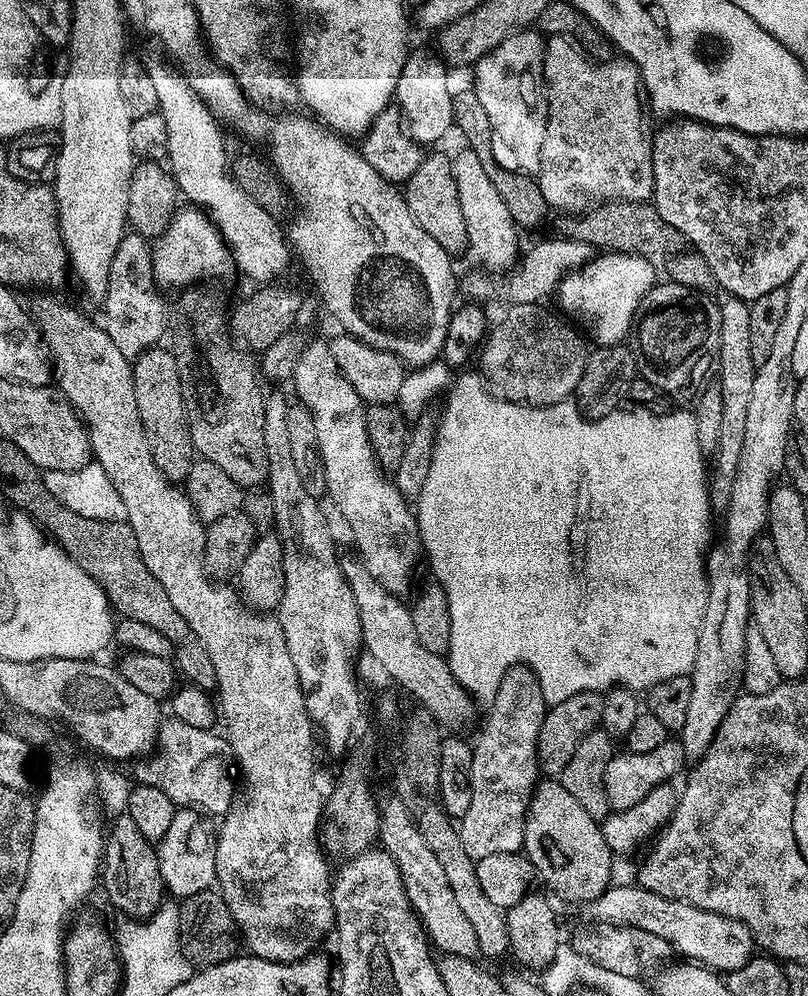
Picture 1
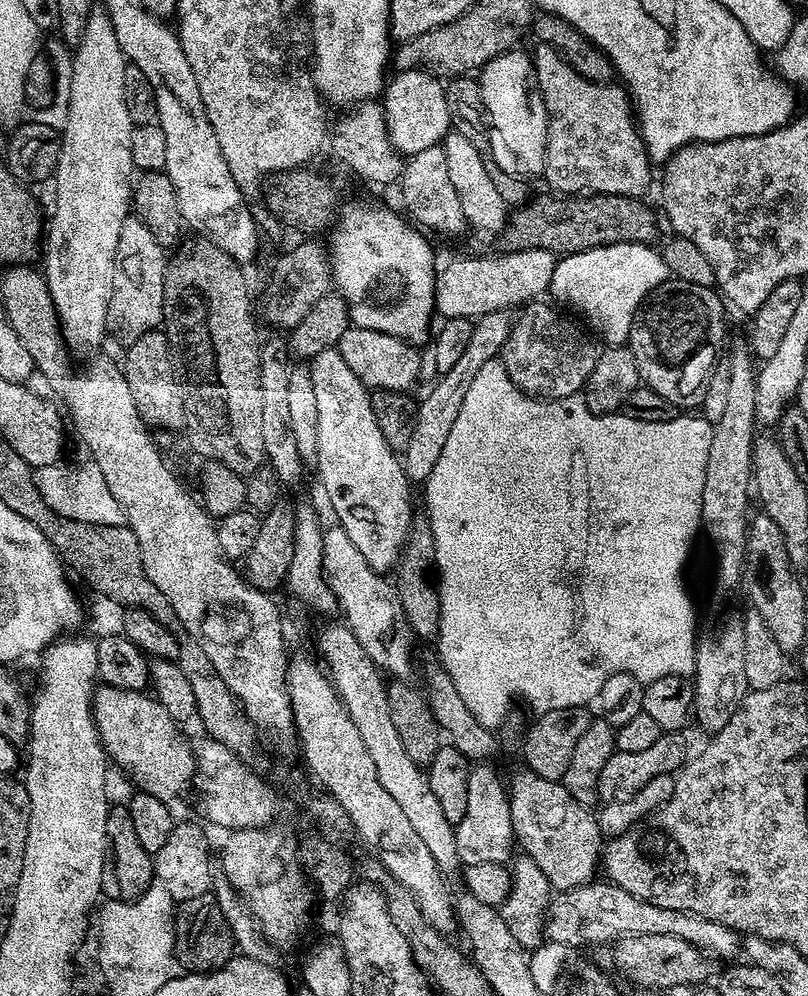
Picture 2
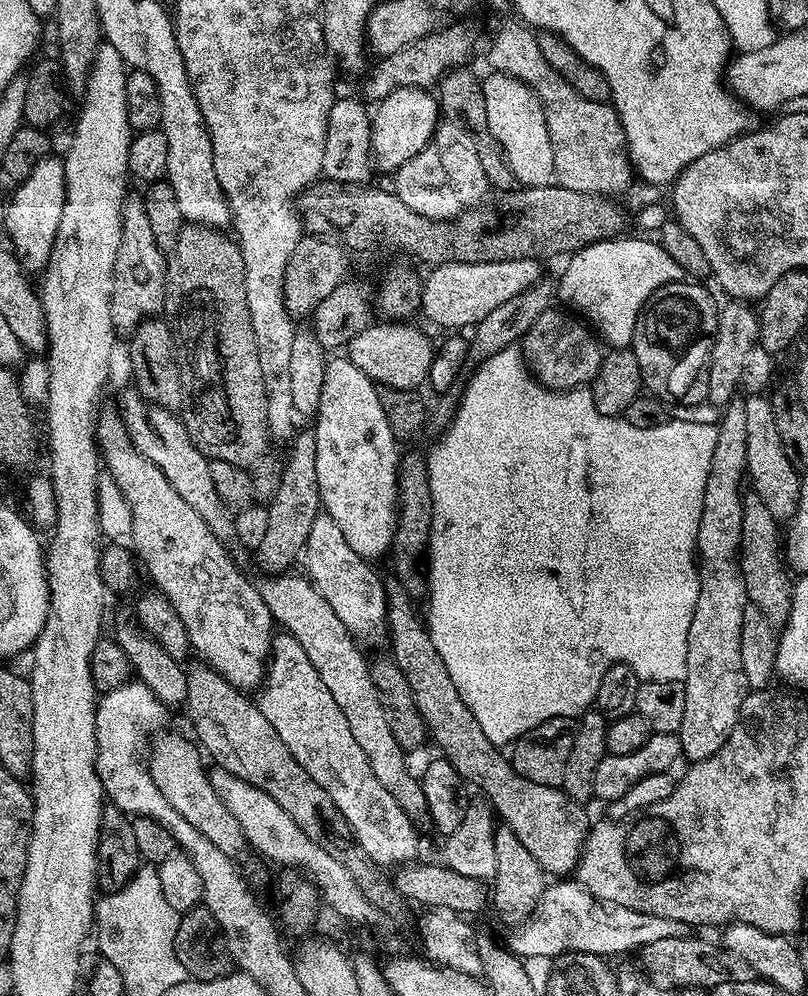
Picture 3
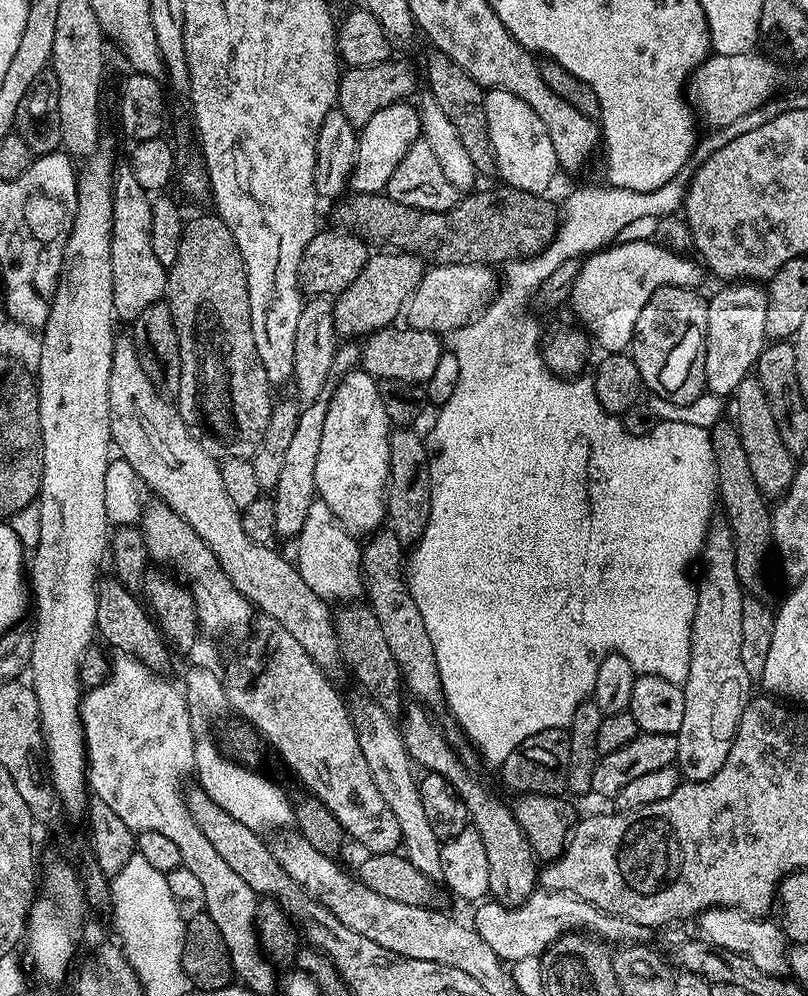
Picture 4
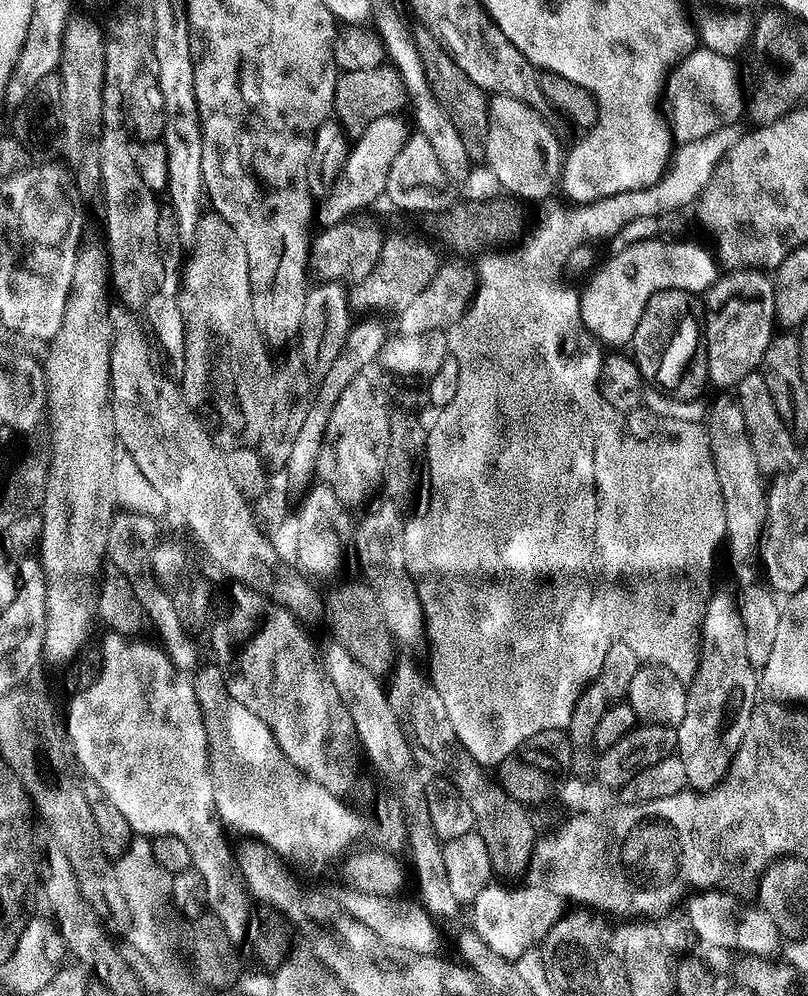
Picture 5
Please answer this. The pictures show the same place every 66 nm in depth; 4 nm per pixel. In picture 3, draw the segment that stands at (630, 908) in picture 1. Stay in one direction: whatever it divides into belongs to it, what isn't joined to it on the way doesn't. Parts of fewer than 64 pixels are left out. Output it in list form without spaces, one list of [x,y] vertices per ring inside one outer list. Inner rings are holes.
[[[560,878],[545,887],[530,918],[523,924],[515,925],[511,932],[512,937],[506,941],[507,947],[521,958],[555,958],[563,952],[589,952],[595,956],[613,958],[619,952],[635,953],[643,949],[645,944],[659,942],[661,938],[685,935],[686,925],[681,920],[662,918],[658,914],[646,914],[626,906],[605,903],[575,879]]]

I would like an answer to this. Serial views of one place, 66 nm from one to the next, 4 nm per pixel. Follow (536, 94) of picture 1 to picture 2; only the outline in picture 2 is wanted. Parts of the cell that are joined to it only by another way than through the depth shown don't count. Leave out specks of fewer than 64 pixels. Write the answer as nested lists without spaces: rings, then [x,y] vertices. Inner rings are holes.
[[[516,51],[503,52],[479,69],[480,93],[487,123],[495,139],[504,143],[504,149],[496,152],[496,161],[521,178],[540,178],[544,174],[548,111],[536,81],[536,66],[531,55],[527,51]]]

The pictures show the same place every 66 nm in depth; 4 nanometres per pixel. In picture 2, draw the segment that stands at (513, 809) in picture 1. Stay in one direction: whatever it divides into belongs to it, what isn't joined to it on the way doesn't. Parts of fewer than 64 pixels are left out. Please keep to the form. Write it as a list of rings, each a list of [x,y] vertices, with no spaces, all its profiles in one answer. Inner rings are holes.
[[[480,762],[469,771],[466,815],[462,817],[462,822],[454,825],[458,858],[464,866],[474,863],[504,864],[509,859],[508,851],[514,848],[508,789],[505,781],[496,777],[490,765],[488,762]]]

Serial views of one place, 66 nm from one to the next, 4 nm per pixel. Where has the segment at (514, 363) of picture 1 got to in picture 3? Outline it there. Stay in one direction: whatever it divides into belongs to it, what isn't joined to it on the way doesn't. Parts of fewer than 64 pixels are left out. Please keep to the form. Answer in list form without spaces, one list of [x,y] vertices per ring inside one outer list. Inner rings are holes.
[[[546,311],[535,319],[522,339],[522,355],[528,371],[539,384],[554,392],[567,392],[570,388],[591,385],[600,369],[601,341],[579,319],[576,320],[571,320],[564,312]]]

